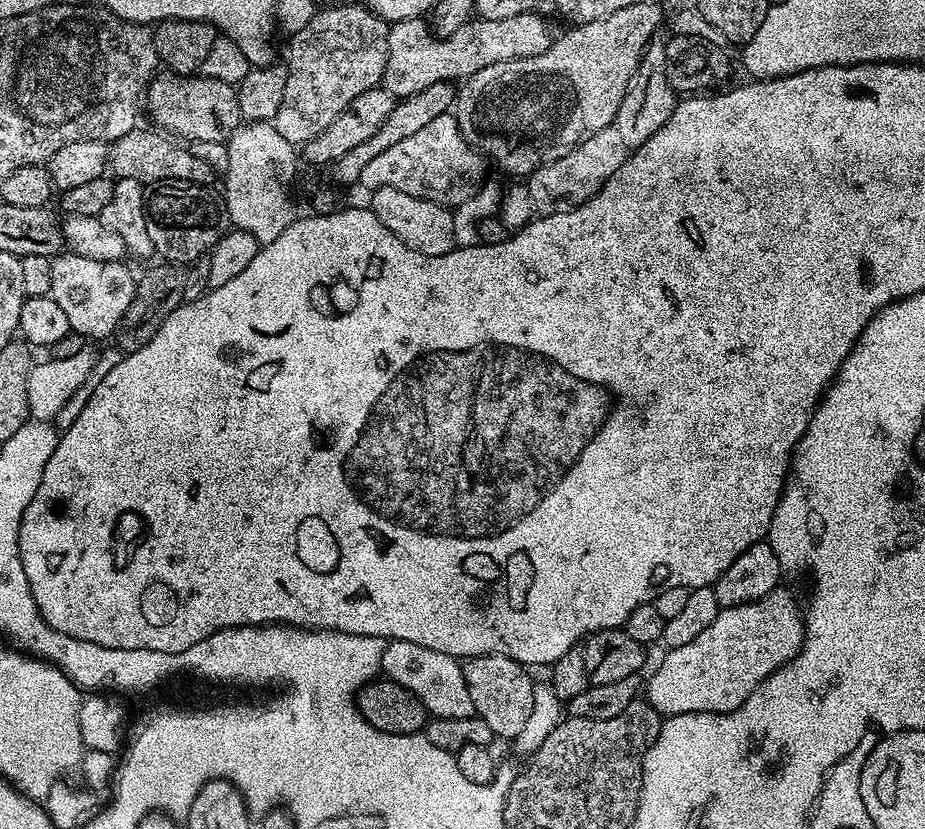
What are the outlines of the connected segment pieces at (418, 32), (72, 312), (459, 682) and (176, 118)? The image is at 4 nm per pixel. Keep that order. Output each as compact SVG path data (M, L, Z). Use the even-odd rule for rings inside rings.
M533 11L523 12L499 22L476 18L461 26L453 36L443 38L434 34L424 18L393 24L388 29L388 57L382 87L397 98L413 96L436 82L463 82L478 74L478 70L486 70L486 66L542 54L550 47L554 36L536 15Z
M68 250L51 257L52 300L62 306L75 335L100 340L117 331L120 320L126 314L136 293L137 277L127 268L127 263L98 262L94 258L82 258Z
M393 640L385 647L380 667L387 679L401 684L416 695L429 717L470 718L476 715L474 698L470 698L470 686L466 686L464 670L457 657L418 646L416 642Z
M167 74L168 76L157 75L151 81L146 92L146 116L153 120L155 127L161 133L171 134L184 142L197 140L198 142L227 142L242 123L236 88L231 84L215 80L209 76L193 75L190 80L187 75Z

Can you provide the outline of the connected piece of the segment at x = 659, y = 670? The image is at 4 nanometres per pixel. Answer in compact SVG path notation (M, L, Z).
M784 586L776 588L768 596L748 605L733 608L721 607L718 618L686 646L669 648L663 654L660 665L648 676L646 699L661 717L667 718L691 712L733 712L777 668L788 664L797 654L804 641L804 612L796 605L796 600L788 596Z

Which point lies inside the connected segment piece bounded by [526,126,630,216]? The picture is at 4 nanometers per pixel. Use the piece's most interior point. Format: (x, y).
(559, 185)

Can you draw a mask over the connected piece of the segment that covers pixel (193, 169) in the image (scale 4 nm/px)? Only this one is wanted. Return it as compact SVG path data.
M151 130L152 132L140 131L130 131L122 138L111 141L108 168L113 177L134 178L145 186L155 186L161 182L202 184L205 186L213 183L211 181L214 179L212 168L206 166L206 162L202 162L202 158L194 158L191 147L180 142L173 142L156 130Z

